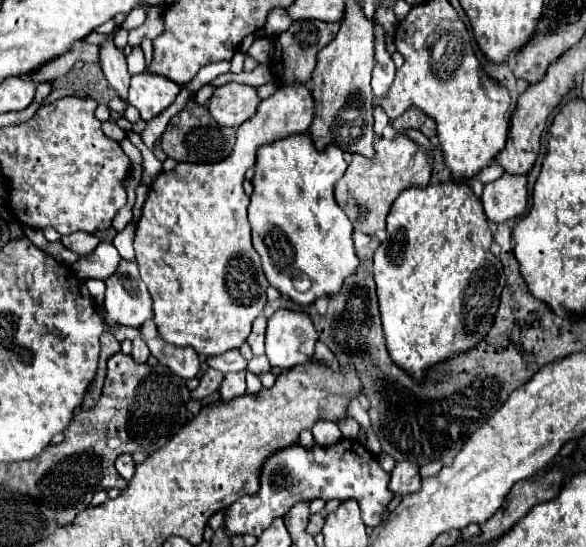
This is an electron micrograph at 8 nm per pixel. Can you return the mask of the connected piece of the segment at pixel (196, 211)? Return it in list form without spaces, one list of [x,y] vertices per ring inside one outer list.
[[[283,84],[275,90],[275,94],[261,100],[251,120],[237,128],[237,142],[229,158],[217,164],[177,164],[175,170],[161,172],[153,182],[135,232],[135,258],[141,280],[147,284],[153,298],[153,322],[165,342],[191,346],[203,356],[217,356],[239,348],[247,340],[253,320],[267,304],[265,290],[269,282],[263,276],[261,258],[251,244],[251,230],[247,222],[249,198],[243,192],[245,172],[255,164],[255,152],[259,146],[291,134],[307,132],[313,112],[313,96],[305,84]]]

